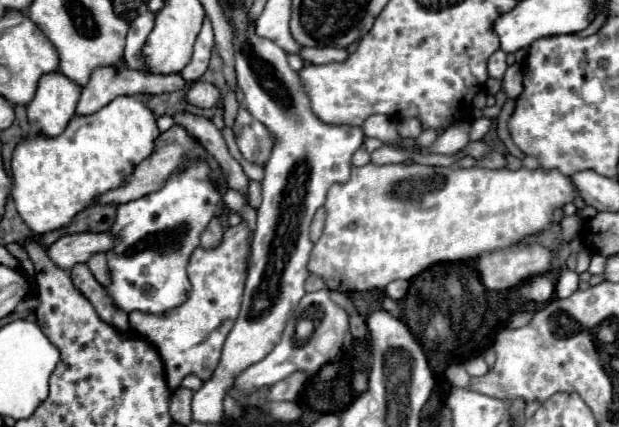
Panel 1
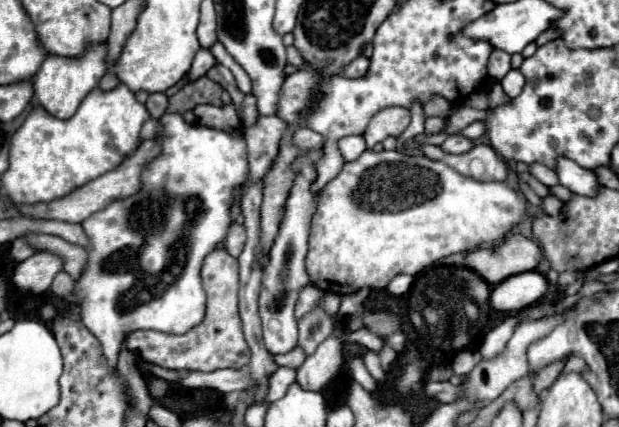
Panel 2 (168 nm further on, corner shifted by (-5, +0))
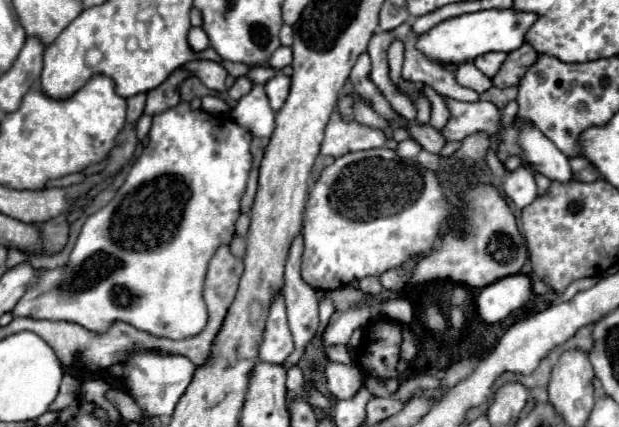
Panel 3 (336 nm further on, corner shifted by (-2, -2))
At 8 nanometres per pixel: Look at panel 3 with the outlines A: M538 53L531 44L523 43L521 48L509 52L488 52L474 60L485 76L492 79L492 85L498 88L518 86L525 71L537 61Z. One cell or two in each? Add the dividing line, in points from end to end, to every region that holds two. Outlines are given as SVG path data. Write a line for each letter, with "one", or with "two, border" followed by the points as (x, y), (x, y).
A: two, border (507, 55), (500, 67), (492, 79)

